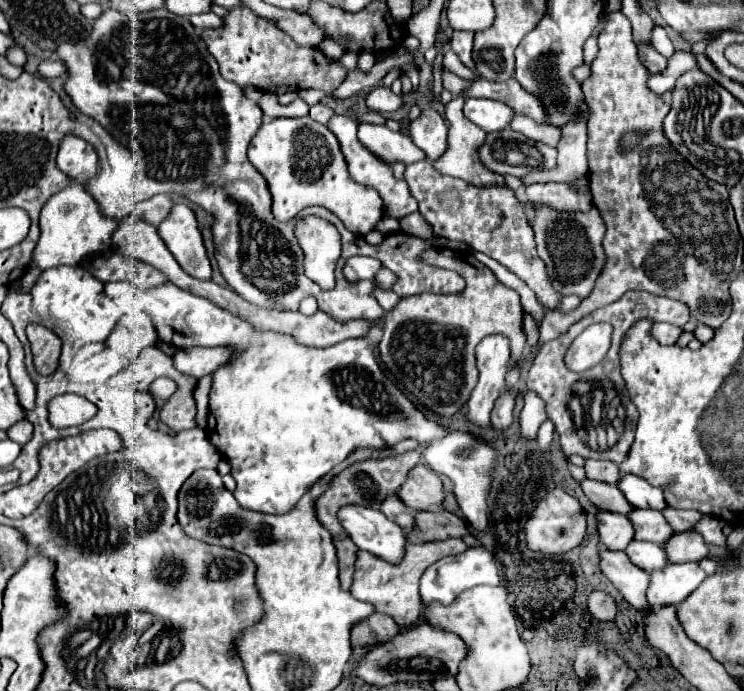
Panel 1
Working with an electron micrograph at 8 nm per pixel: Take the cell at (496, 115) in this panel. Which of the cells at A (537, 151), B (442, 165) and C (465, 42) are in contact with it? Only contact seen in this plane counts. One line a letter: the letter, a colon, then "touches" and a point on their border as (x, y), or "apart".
A: touches (497, 130)
B: touches (470, 119)
C: apart

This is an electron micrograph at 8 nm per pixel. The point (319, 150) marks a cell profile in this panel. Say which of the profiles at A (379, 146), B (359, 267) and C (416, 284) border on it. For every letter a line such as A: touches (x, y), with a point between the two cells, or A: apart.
A: apart
B: apart
C: touches (247, 156)

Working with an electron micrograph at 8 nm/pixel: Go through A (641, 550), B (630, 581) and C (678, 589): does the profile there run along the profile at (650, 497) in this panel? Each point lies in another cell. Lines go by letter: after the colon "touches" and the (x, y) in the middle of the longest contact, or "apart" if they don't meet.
A: apart
B: apart
C: apart

